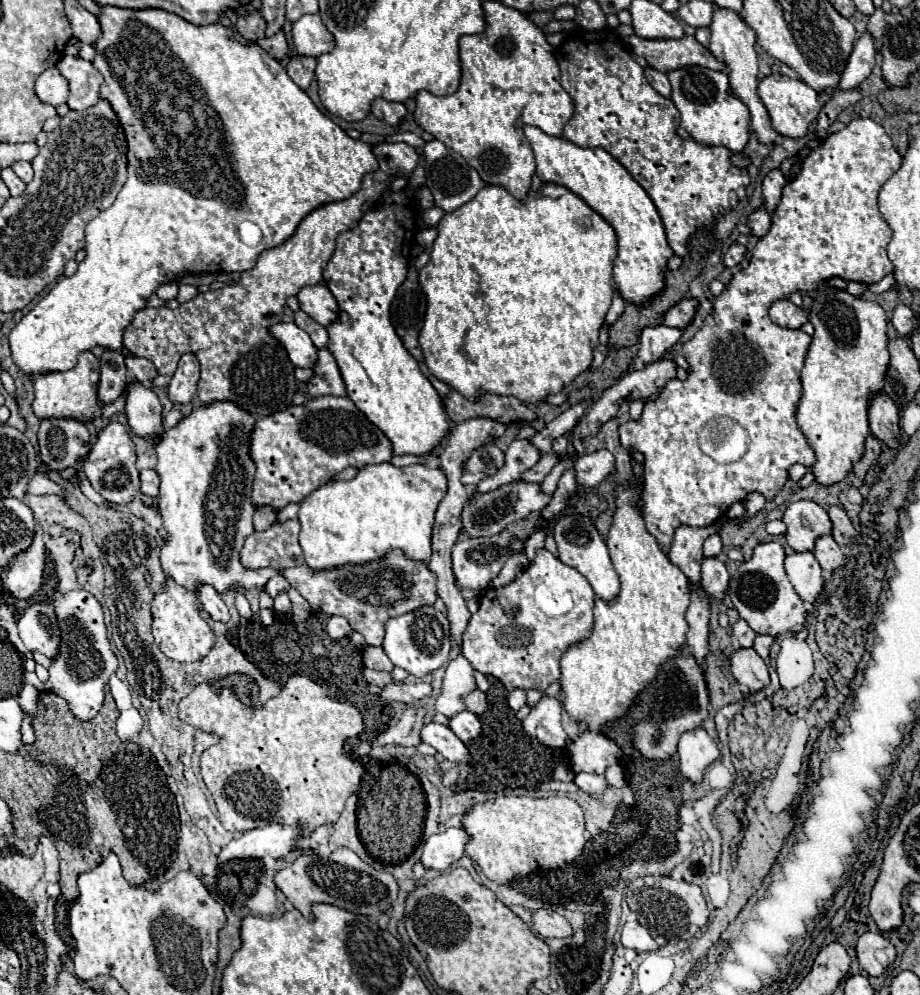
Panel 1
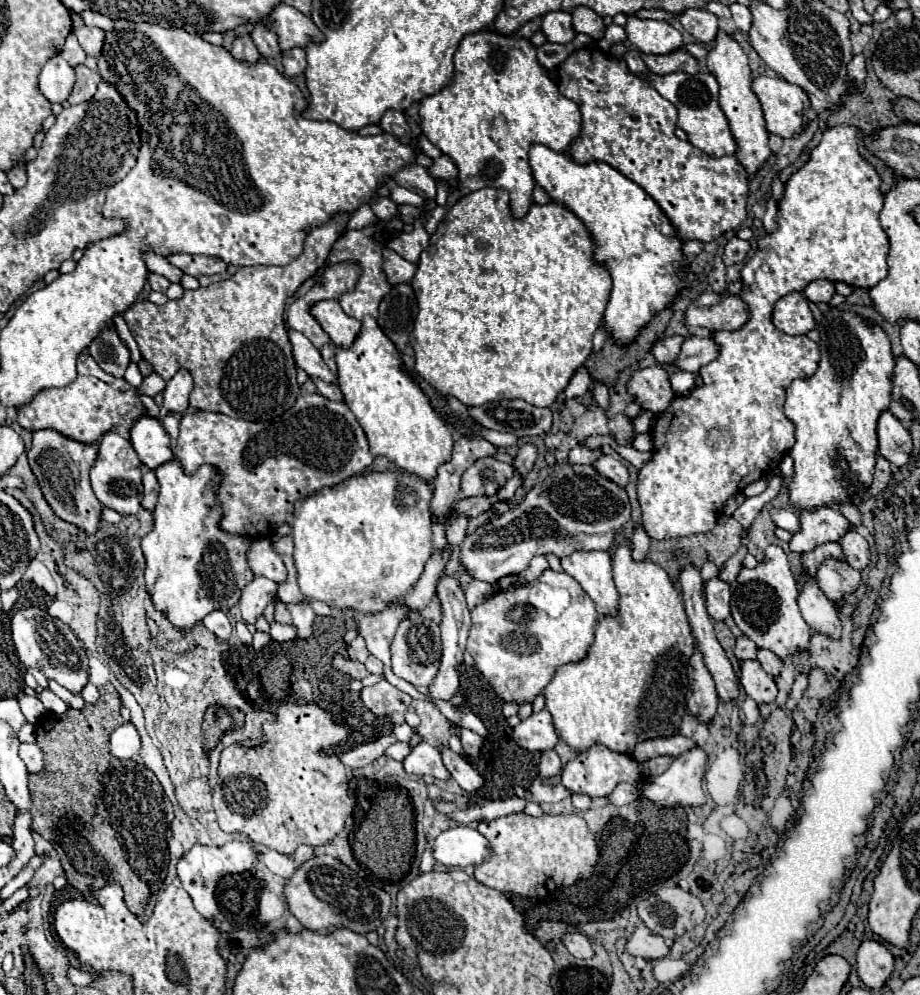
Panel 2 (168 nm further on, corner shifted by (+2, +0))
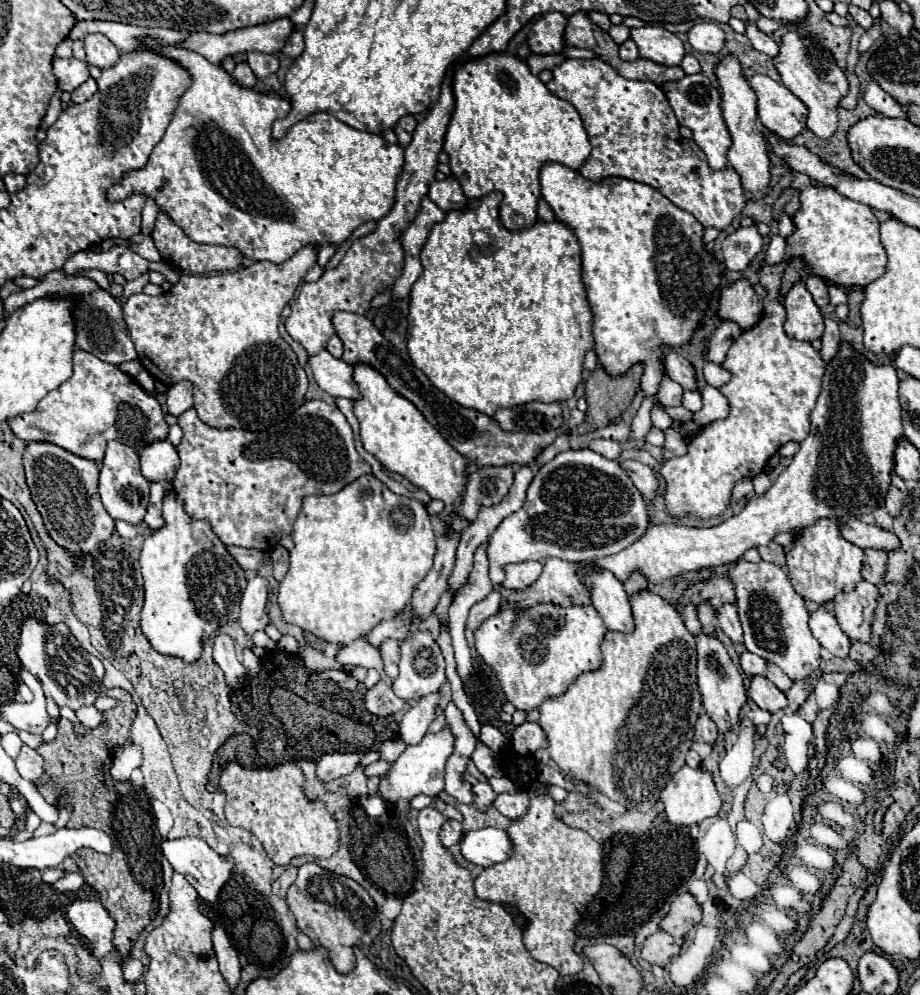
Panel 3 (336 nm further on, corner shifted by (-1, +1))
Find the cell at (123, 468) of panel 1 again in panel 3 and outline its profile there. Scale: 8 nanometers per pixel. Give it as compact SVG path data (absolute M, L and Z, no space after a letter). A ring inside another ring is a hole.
M119 441L107 443L105 459L101 461L101 473L99 473L99 495L103 499L107 513L113 519L123 519L133 525L143 521L149 503L149 481L141 475L139 457L133 447L127 447L125 443Z

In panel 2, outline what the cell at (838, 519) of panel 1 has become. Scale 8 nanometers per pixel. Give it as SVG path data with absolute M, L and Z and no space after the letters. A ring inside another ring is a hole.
M850 530L850 532L842 538L840 546L842 546L844 554L846 554L848 564L850 564L854 570L862 572L862 570L870 564L870 546L868 546L866 538L862 538L856 530Z

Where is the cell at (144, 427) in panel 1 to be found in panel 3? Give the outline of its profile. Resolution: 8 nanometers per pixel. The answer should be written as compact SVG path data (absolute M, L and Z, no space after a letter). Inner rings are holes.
M167 439L153 441L143 449L139 449L139 459L141 459L141 473L149 481L169 483L175 479L179 457L177 449Z

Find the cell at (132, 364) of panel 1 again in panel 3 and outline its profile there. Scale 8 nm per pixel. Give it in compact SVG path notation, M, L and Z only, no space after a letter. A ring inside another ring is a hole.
M141 371L141 373L135 377L135 381L137 381L147 393L153 393L153 395L155 395L155 379L149 375L149 371Z

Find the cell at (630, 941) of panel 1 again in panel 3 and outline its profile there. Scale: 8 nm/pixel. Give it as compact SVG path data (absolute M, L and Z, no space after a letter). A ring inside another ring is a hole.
M657 931L653 935L649 935L645 941L643 941L643 949L641 949L641 957L649 963L655 963L655 965L667 965L667 961L671 957L675 957L681 949L681 941L671 937L669 933L665 931Z

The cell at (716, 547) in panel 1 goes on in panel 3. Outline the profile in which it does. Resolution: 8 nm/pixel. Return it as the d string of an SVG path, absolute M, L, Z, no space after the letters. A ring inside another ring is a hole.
M703 601L701 603L701 607L699 607L699 621L703 625L703 633L709 633L709 635L715 633L717 617L713 615L713 609L711 609L711 603L709 601Z

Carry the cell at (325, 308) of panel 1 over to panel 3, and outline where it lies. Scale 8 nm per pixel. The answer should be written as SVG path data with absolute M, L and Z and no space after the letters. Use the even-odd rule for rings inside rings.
M337 311L337 313L333 313L331 321L333 321L335 331L337 331L337 335L345 347L343 361L351 363L351 365L367 363L367 365L373 365L377 371L381 371L385 375L385 379L389 381L389 385L397 393L401 393L403 397L413 401L417 405L417 409L425 415L425 419L439 429L439 433L447 439L447 443L453 449L457 449L463 457L471 459L475 465L479 465L479 467L483 467L483 465L527 465L551 441L539 433L503 431L497 425L497 421L493 421L489 415L479 413L475 409L461 407L459 403L451 401L445 393L441 393L427 379L427 375L421 369L417 369L411 363L407 353L399 351L385 337L381 337L381 333L375 329L371 319L367 319L365 315L357 315L357 313L349 313L349 311Z

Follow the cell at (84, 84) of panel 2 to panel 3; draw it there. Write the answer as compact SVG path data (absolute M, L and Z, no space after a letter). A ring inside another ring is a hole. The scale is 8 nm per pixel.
M89 77L81 87L77 87L77 89L71 93L71 101L73 101L73 103L83 103L83 101L87 101L95 91L97 91L97 83L95 83L95 79Z

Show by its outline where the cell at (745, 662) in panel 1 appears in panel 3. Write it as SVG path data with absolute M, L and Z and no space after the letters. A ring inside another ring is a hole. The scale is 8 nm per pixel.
M755 675L751 677L751 683L749 683L749 697L765 711L779 711L787 705L787 697L783 691L779 691L767 677L763 675Z

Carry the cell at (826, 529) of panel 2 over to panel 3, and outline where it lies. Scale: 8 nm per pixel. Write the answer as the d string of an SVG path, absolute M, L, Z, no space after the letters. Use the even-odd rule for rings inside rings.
M839 519L839 531L849 543L861 549L873 547L873 549L891 551L899 547L899 539L891 531L863 523L861 519Z

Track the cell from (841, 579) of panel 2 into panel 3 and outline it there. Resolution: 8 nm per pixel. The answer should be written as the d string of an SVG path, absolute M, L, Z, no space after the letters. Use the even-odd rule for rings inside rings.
M859 581L849 593L837 593L833 597L833 611L841 629L853 641L869 641L873 609L877 605L879 591L867 581Z

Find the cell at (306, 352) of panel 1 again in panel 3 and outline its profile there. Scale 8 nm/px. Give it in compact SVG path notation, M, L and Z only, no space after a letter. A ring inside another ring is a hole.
M319 351L309 357L309 365L317 385L333 397L357 399L359 391L351 377L353 367L343 359L335 359L329 351Z

